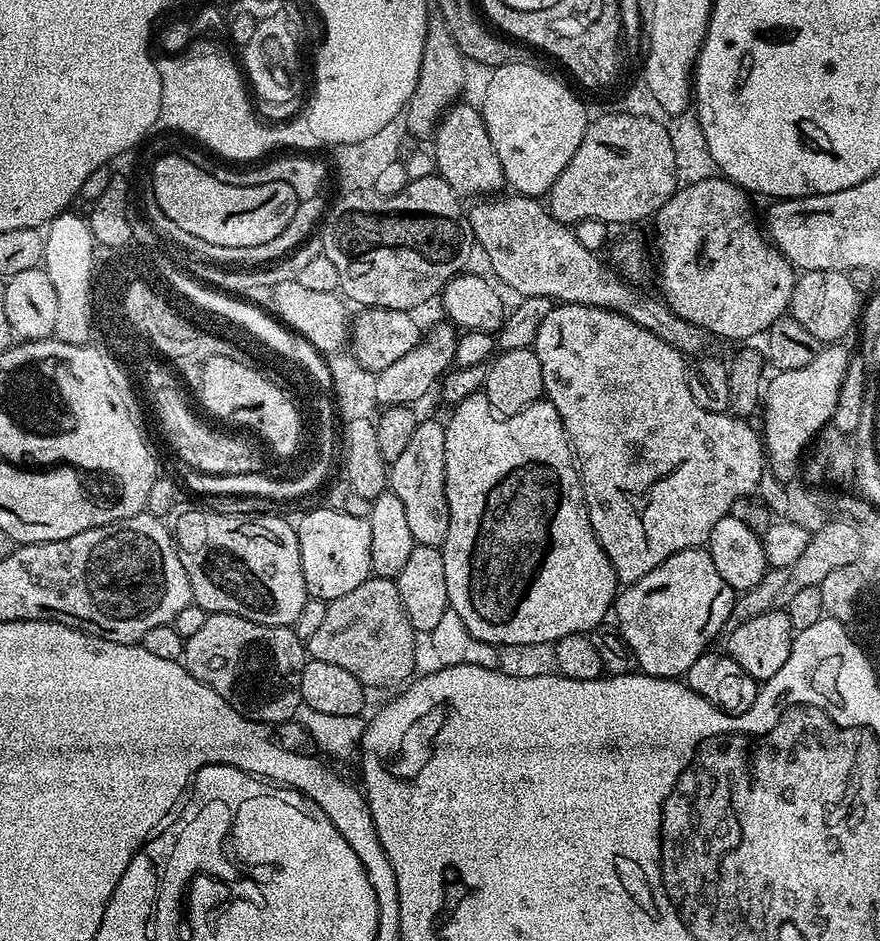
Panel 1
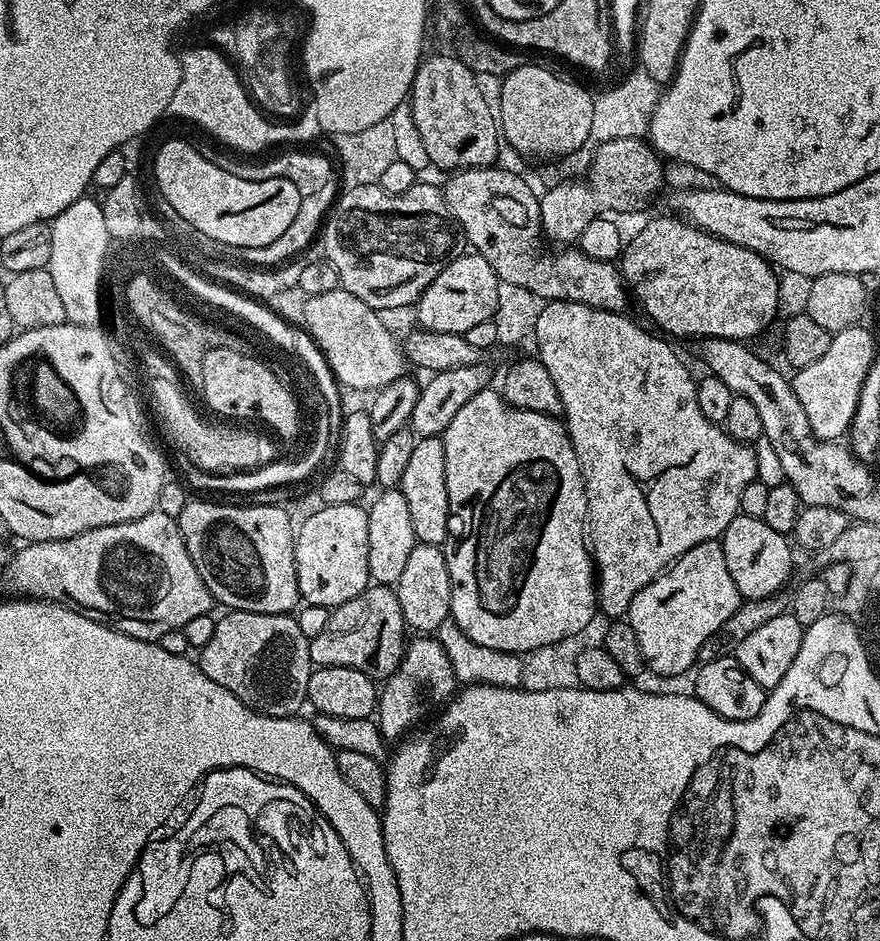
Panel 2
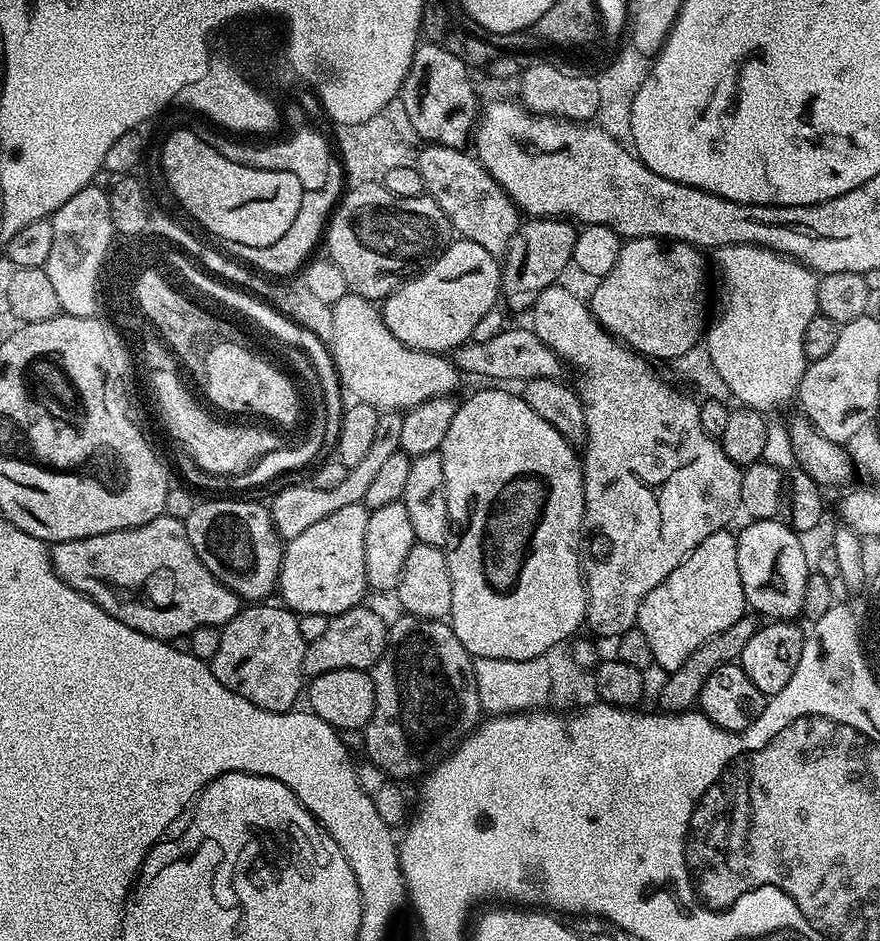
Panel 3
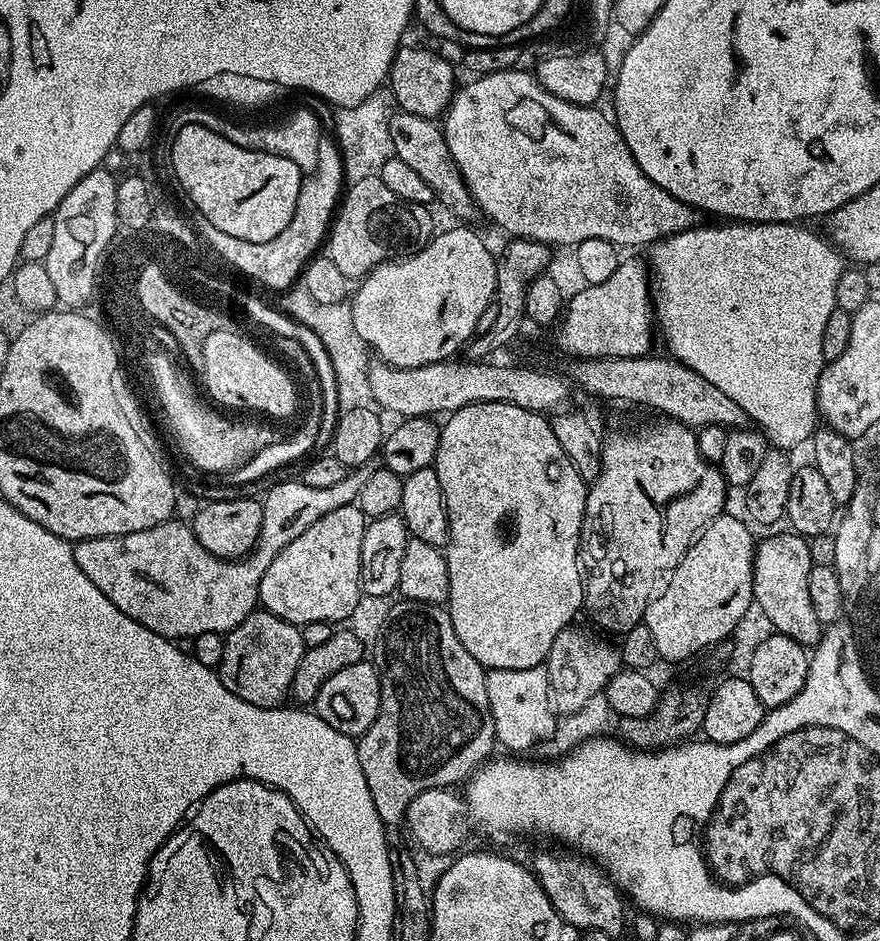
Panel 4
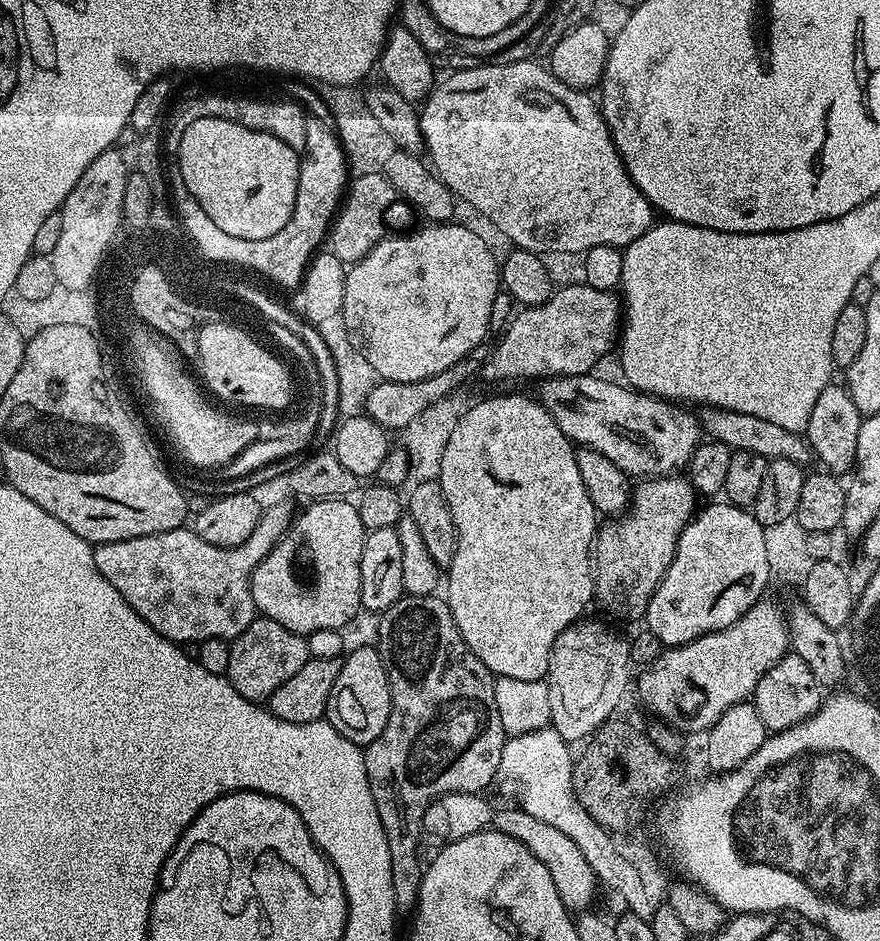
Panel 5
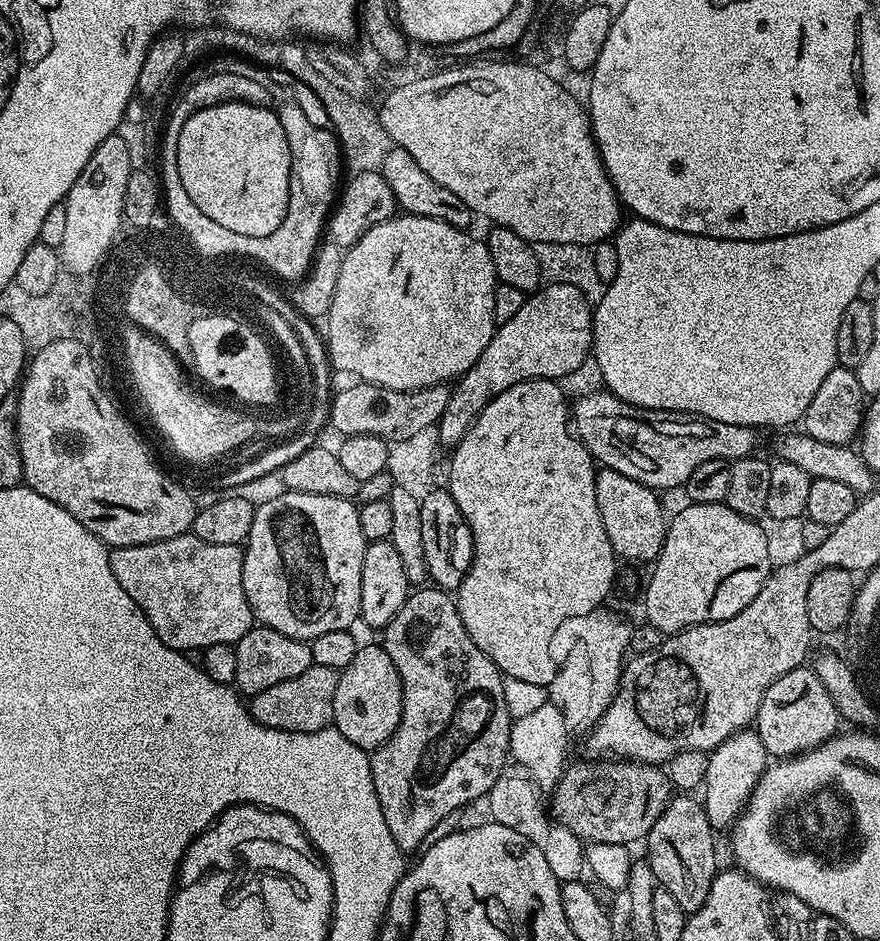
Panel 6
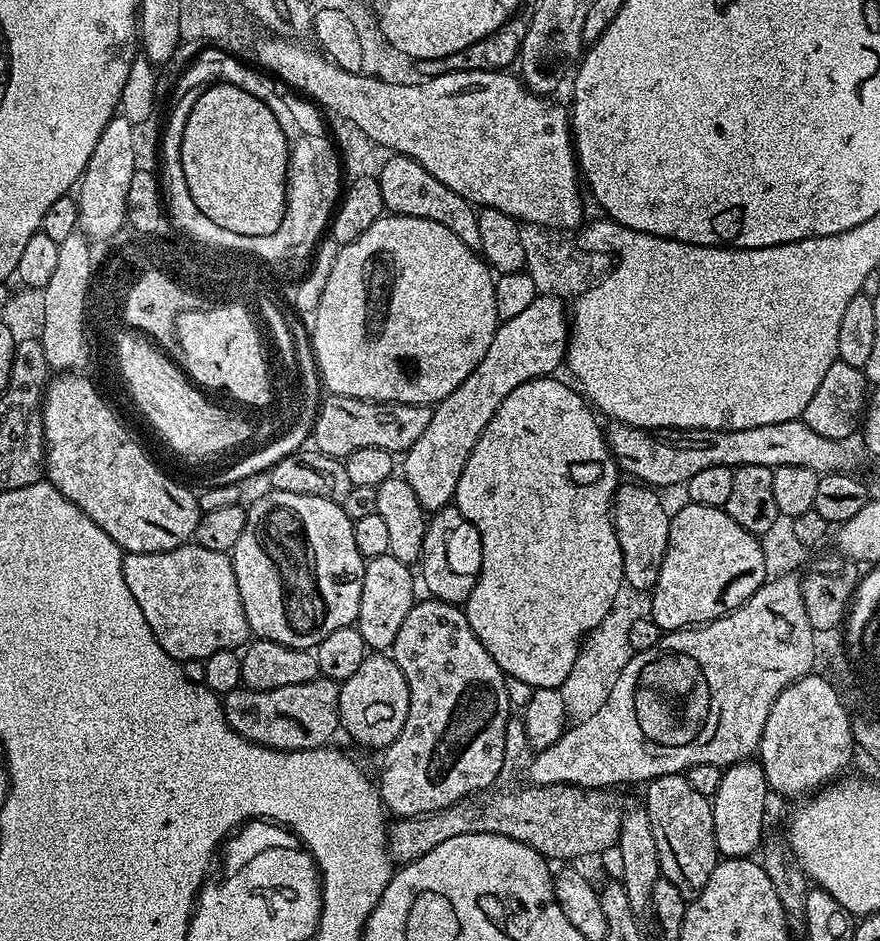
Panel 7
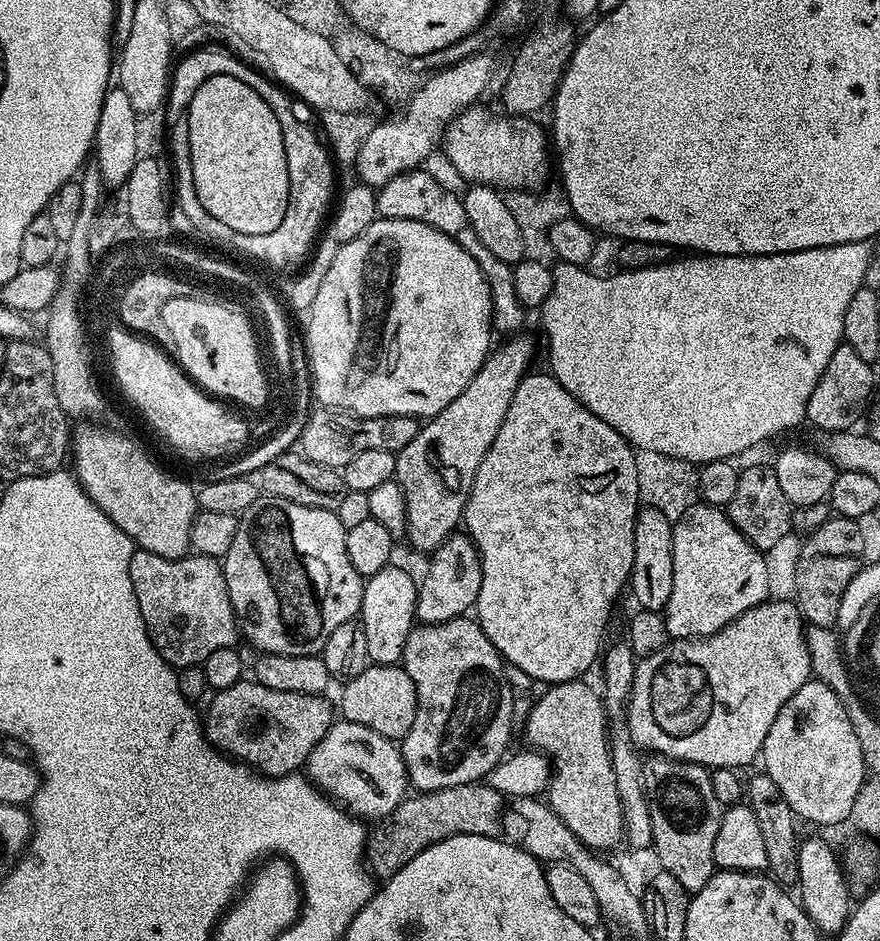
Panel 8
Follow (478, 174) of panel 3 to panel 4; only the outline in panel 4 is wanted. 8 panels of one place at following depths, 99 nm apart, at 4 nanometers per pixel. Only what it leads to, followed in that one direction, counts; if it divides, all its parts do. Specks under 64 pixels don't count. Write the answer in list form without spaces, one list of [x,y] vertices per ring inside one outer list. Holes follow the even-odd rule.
[[[403,110],[393,111],[390,118],[390,138],[394,155],[402,158],[402,162],[407,162],[425,180],[426,186],[432,188],[437,201],[441,200],[456,216],[477,215],[478,208],[458,166],[452,161],[441,125],[435,119]]]

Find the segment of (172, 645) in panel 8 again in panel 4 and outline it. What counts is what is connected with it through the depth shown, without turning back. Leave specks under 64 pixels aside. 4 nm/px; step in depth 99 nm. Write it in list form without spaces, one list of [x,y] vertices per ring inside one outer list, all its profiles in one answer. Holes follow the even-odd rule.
[[[371,463],[361,464],[359,468],[344,475],[342,482],[323,488],[306,486],[298,478],[284,480],[281,484],[280,481],[273,483],[272,489],[262,497],[262,526],[256,544],[248,551],[247,556],[241,556],[238,560],[223,560],[210,554],[210,550],[206,550],[206,546],[198,542],[191,527],[175,518],[130,534],[77,540],[72,553],[82,574],[86,574],[86,578],[90,578],[90,582],[94,582],[94,586],[98,586],[98,590],[102,590],[102,594],[106,594],[106,598],[110,598],[110,602],[114,602],[114,606],[122,610],[122,614],[154,630],[154,634],[164,636],[173,642],[183,636],[194,637],[211,632],[226,634],[231,628],[241,624],[250,613],[257,611],[262,574],[266,574],[270,562],[274,562],[274,558],[278,558],[278,554],[282,554],[282,550],[286,550],[286,546],[290,546],[290,542],[294,542],[298,534],[310,530],[310,526],[318,522],[318,518],[326,518],[330,510],[356,504],[362,485],[365,484],[366,478],[370,478],[372,469]]]

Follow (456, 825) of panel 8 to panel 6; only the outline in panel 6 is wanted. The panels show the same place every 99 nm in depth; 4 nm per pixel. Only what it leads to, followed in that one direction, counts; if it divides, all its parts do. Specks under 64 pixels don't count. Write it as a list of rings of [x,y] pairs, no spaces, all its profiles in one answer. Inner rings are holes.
[[[619,758],[584,759],[577,764],[569,763],[563,776],[557,782],[552,796],[552,812],[556,823],[568,827],[578,839],[588,844],[618,843],[634,846],[650,834],[654,822],[662,818],[662,810],[672,800],[674,785],[669,773],[663,767],[643,764],[640,760],[622,760]]]

